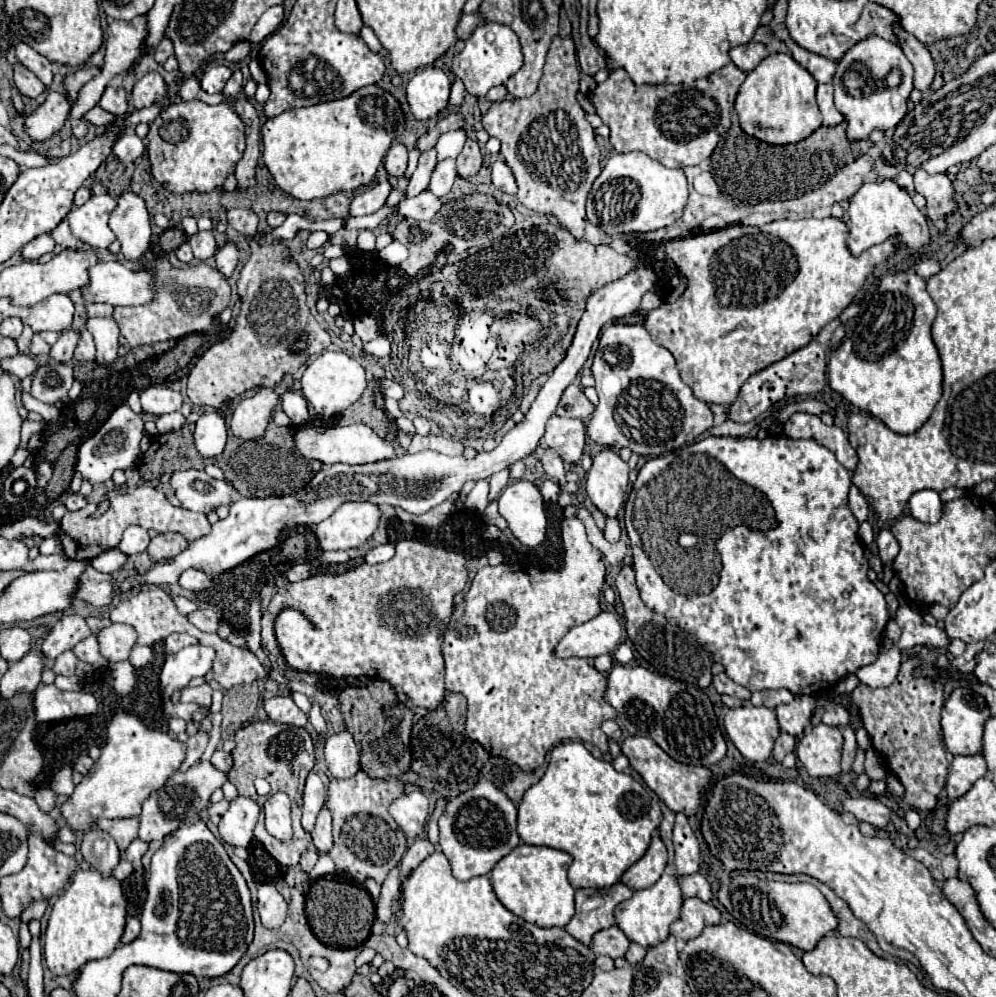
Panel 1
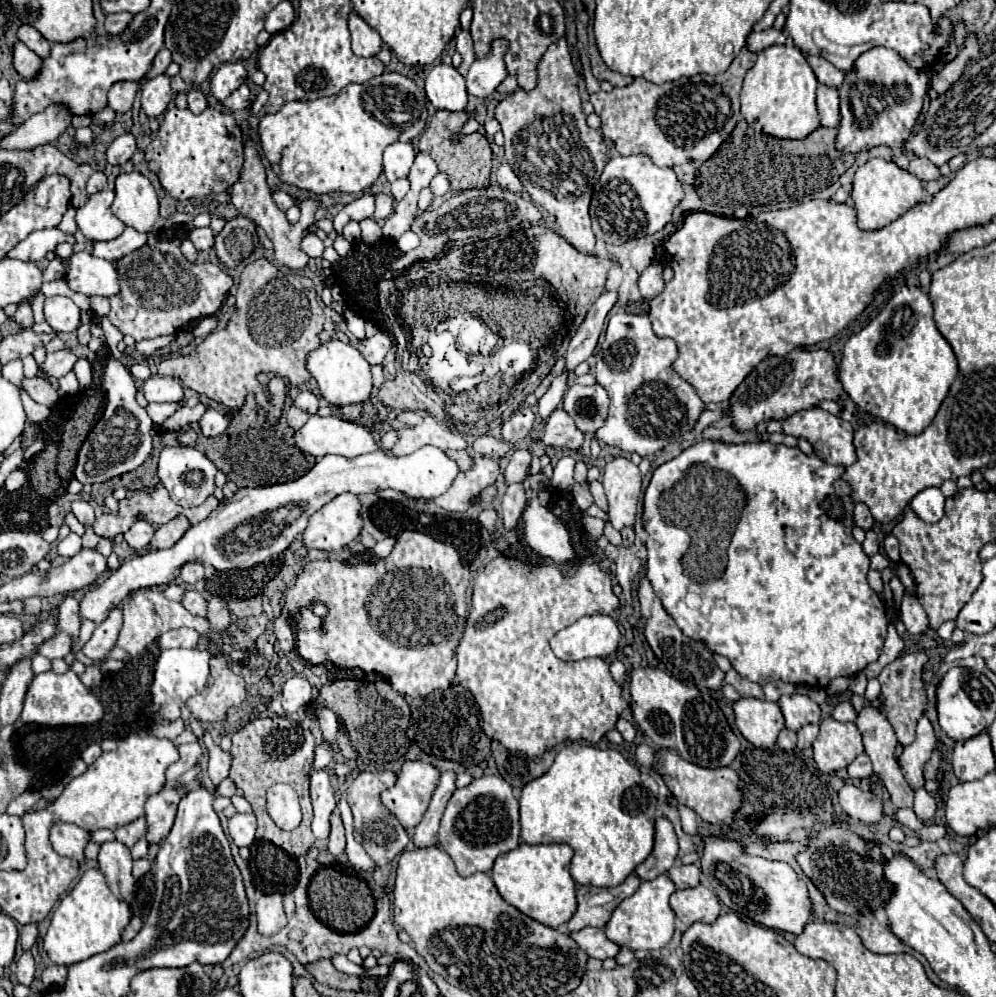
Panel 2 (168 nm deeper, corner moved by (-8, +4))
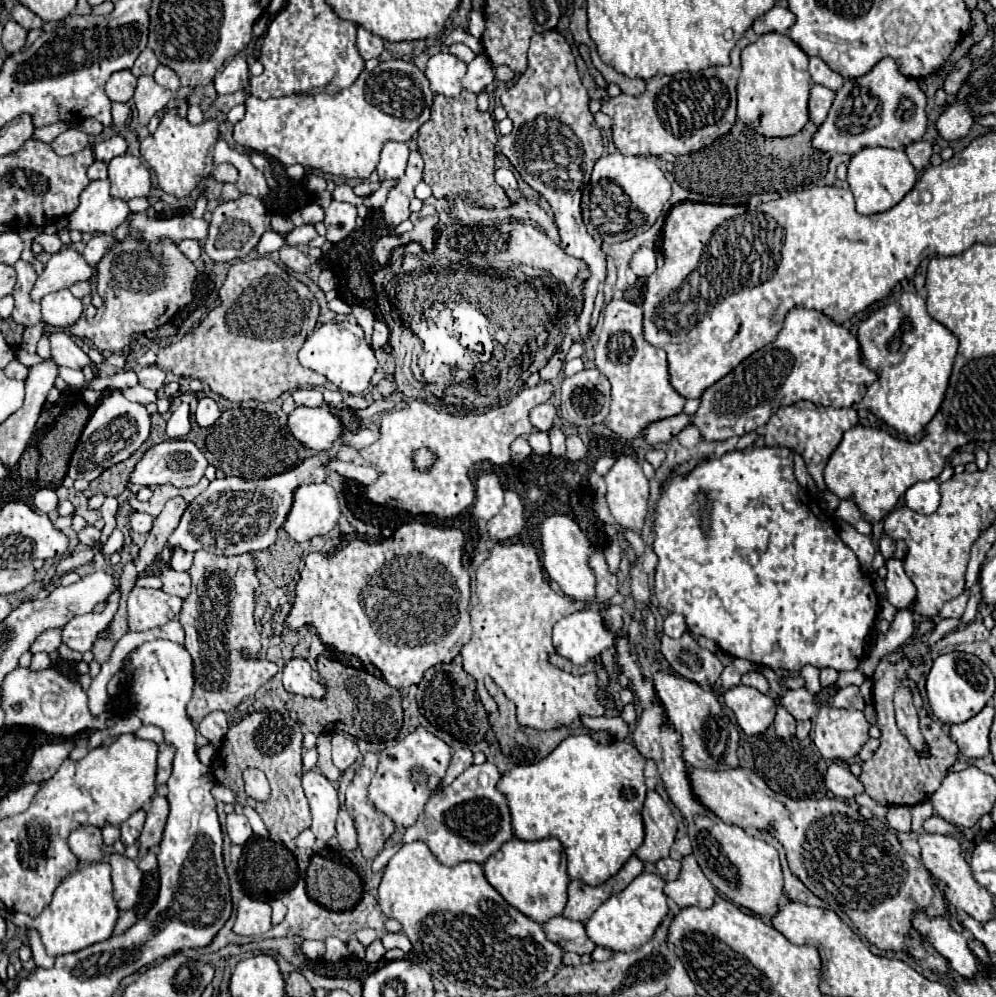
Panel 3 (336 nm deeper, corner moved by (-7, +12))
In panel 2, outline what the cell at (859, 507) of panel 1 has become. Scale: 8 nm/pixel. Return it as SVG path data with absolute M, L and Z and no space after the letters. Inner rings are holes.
M860 502L852 510L852 520L854 520L854 526L858 526L862 530L870 530L872 524L874 524L874 518L870 516L868 506L866 504L860 504Z

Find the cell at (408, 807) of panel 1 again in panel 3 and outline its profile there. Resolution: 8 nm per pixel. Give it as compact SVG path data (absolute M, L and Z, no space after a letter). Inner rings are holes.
M417 728L395 746L385 748L379 756L381 762L369 784L369 798L397 826L413 826L451 762L451 748L431 732Z

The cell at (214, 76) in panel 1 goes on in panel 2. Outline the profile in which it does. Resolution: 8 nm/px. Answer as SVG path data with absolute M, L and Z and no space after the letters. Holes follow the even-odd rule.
M240 62L234 64L222 64L216 74L210 80L212 94L218 102L224 102L236 88L240 88L246 82L246 68Z

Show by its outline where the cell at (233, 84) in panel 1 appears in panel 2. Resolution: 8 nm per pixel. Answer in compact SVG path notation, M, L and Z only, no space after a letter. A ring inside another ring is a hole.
M242 84L238 90L234 90L234 92L222 102L222 108L224 108L224 110L230 110L230 112L242 110L242 108L248 106L248 96L250 96L250 90L248 90L246 84Z

